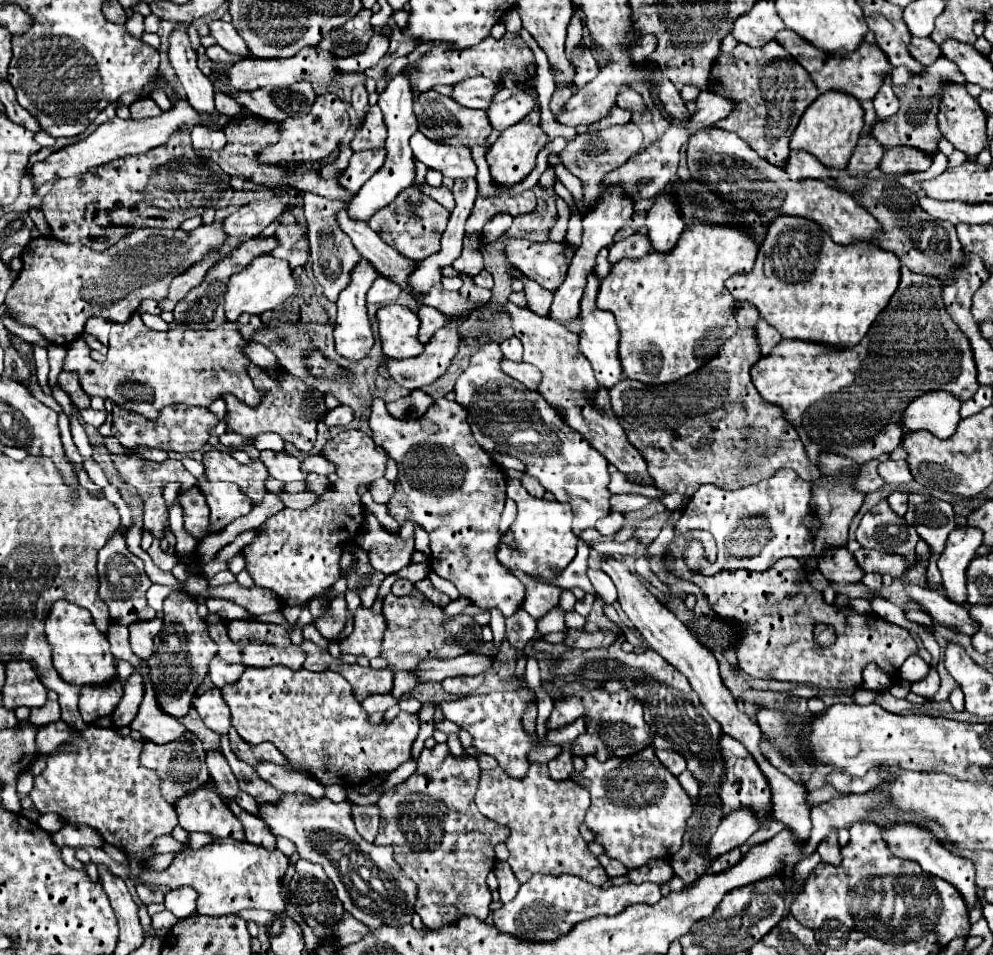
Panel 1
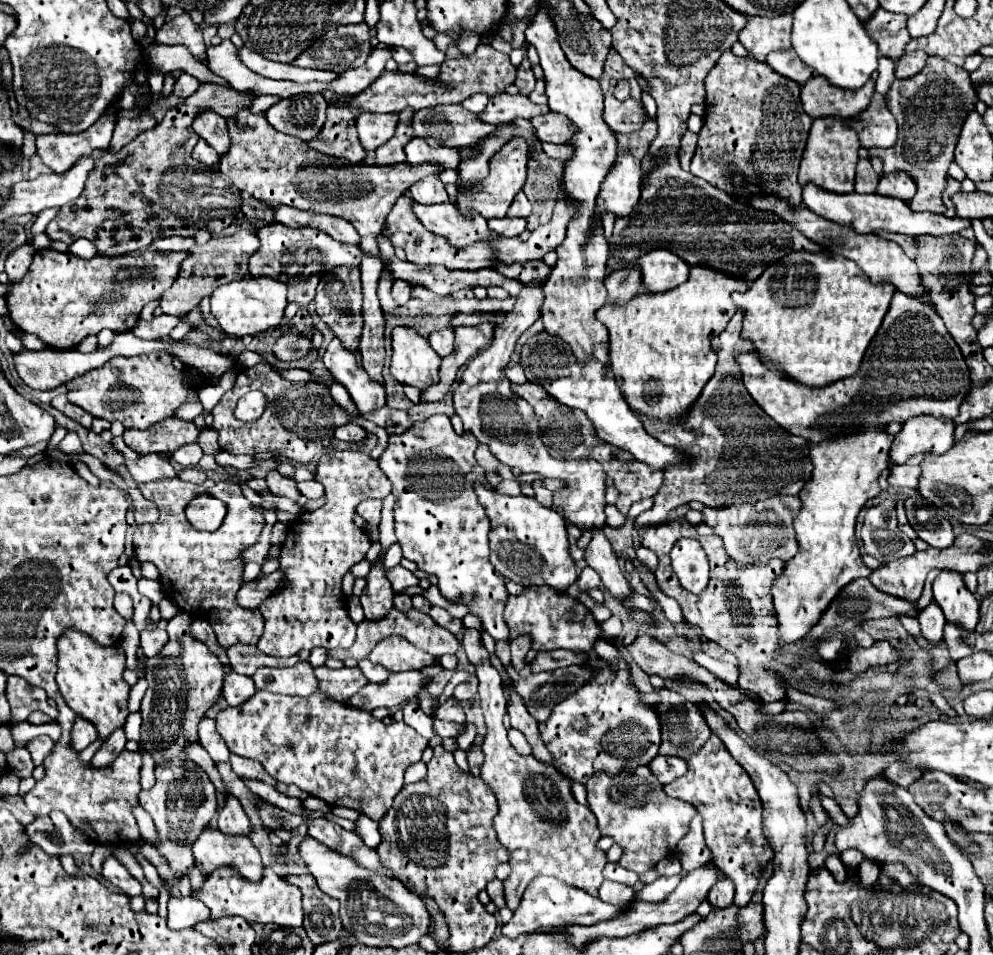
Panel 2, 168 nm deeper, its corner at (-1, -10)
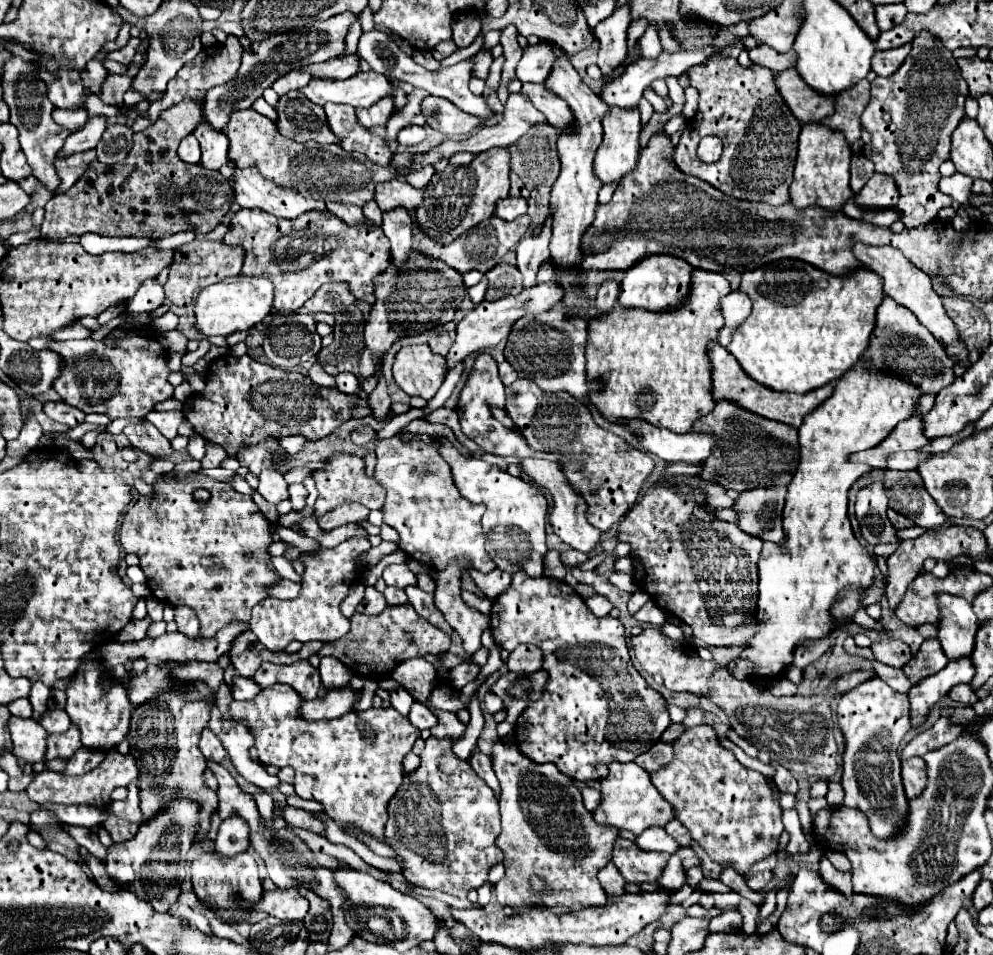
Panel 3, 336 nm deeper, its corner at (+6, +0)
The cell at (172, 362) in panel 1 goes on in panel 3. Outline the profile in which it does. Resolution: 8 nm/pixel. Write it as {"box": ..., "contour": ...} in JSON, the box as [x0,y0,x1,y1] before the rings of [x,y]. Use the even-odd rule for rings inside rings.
{"box":[50,337,174,421],"contour":[[[126,337],[116,347],[102,345],[102,341],[82,339],[82,341],[52,341],[50,347],[64,357],[64,369],[54,381],[56,393],[66,401],[68,405],[82,409],[84,413],[104,413],[112,421],[120,417],[144,417],[154,409],[156,403],[162,403],[174,395],[174,387],[168,383],[168,363],[166,363],[166,351],[162,345],[152,337]]]}

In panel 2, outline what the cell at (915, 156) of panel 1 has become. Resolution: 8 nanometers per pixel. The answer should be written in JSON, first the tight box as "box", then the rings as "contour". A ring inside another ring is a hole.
{"box":[877,175,915,203],"contour":[[[885,175],[881,177],[879,185],[877,185],[877,193],[885,195],[885,197],[895,197],[901,199],[903,203],[909,203],[915,195],[915,183],[913,179],[909,179],[907,175]]]}

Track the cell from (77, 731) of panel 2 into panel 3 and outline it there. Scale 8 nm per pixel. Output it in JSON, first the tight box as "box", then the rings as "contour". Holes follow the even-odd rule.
{"box":[46,725,80,759],"contour":[[[70,725],[70,729],[62,735],[48,735],[48,751],[46,751],[46,759],[54,759],[54,757],[72,757],[76,753],[76,749],[80,749],[80,733],[78,729],[74,729],[74,725]]]}

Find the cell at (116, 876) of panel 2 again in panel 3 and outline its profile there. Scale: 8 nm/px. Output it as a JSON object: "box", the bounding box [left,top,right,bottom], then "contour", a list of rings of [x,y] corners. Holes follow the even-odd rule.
{"box":[66,827,108,859],"contour":[[[68,827],[66,829],[74,839],[76,839],[76,843],[78,845],[82,845],[88,853],[92,853],[94,857],[98,857],[98,859],[106,859],[106,853],[108,853],[108,849],[100,843],[100,839],[98,839],[98,835],[94,835],[90,829],[86,829],[86,827]]]}

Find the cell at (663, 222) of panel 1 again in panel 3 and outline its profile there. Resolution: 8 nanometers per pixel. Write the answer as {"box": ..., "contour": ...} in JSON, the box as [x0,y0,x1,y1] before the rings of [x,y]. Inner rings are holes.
{"box":[618,255,692,311],"contour":[[[670,255],[646,257],[646,261],[638,261],[638,265],[634,265],[634,269],[626,269],[618,301],[624,307],[640,307],[640,309],[648,309],[648,311],[674,309],[682,303],[682,299],[688,293],[690,271],[692,271],[692,265],[688,265],[680,257],[670,257]]]}

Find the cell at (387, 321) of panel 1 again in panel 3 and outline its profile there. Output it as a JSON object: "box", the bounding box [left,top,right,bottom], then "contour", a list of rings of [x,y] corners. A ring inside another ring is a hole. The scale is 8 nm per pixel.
{"box":[394,345,446,399],"contour":[[[428,345],[402,347],[394,355],[394,381],[408,395],[432,399],[444,381],[446,359],[432,353]]]}

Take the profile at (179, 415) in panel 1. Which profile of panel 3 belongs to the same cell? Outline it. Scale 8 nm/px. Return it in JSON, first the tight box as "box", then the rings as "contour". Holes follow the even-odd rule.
{"box":[124,421,172,457],"contour":[[[142,421],[142,423],[132,423],[128,427],[124,427],[124,435],[130,439],[130,443],[154,457],[168,457],[172,453],[172,447],[168,443],[168,439],[156,429],[156,425],[152,425],[150,421]]]}

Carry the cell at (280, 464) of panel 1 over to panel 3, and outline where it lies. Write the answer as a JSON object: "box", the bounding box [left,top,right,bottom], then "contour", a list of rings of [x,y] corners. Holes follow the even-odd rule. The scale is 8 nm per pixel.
{"box":[258,469,288,505],"contour":[[[264,469],[260,475],[260,485],[258,485],[258,493],[268,501],[278,505],[280,501],[288,499],[288,483],[284,481],[282,473],[278,473],[278,469]]]}

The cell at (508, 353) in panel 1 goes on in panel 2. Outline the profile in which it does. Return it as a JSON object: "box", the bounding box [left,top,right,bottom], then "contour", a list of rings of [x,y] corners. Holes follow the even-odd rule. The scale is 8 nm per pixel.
{"box":[505,361,525,383],"contour":[[[511,361],[507,367],[505,367],[505,377],[509,379],[509,383],[525,383],[525,373],[523,373],[523,367],[519,367],[517,361]]]}

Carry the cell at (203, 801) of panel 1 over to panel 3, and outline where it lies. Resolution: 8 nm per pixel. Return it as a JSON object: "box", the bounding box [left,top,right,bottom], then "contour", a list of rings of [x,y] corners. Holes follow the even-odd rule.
{"box":[190,851,262,923],"contour":[[[214,851],[202,853],[202,857],[192,861],[190,871],[192,871],[194,891],[206,905],[210,905],[212,909],[216,909],[216,907],[230,909],[230,911],[220,915],[228,923],[230,921],[236,923],[238,917],[240,917],[238,915],[240,907],[234,901],[236,893],[246,901],[258,901],[260,895],[262,895],[262,885],[260,885],[260,877],[258,877],[258,865],[256,865],[254,857],[248,851],[246,853],[238,853],[238,857],[218,857]]]}

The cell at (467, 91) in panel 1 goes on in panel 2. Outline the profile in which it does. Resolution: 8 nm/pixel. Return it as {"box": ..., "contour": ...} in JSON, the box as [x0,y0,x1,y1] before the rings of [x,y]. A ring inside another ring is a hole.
{"box":[479,93,549,125],"contour":[[[499,93],[499,95],[491,97],[487,109],[479,117],[487,123],[503,125],[503,123],[511,123],[515,117],[531,119],[535,115],[545,115],[545,113],[549,113],[549,107],[533,103],[527,95]]]}

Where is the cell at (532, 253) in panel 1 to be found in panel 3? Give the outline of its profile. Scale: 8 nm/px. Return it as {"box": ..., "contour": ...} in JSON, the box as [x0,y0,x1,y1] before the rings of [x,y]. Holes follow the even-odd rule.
{"box":[376,179,422,215],"contour":[[[392,179],[376,187],[376,203],[382,211],[402,207],[414,215],[418,205],[422,205],[422,191],[414,189],[404,179]]]}

